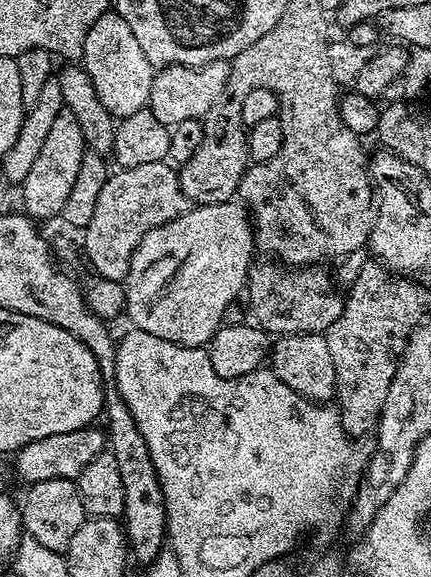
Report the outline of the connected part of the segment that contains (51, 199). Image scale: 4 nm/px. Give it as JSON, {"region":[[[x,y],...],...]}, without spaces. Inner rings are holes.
{"region":[[[64,108],[61,112],[57,112],[57,120],[53,120],[45,144],[42,145],[41,152],[38,153],[37,160],[33,163],[33,168],[29,168],[29,176],[25,176],[21,184],[24,206],[22,209],[28,218],[32,220],[58,219],[62,215],[65,200],[73,188],[73,180],[77,180],[77,168],[81,166],[84,153],[81,128],[77,125],[73,112]]]}

